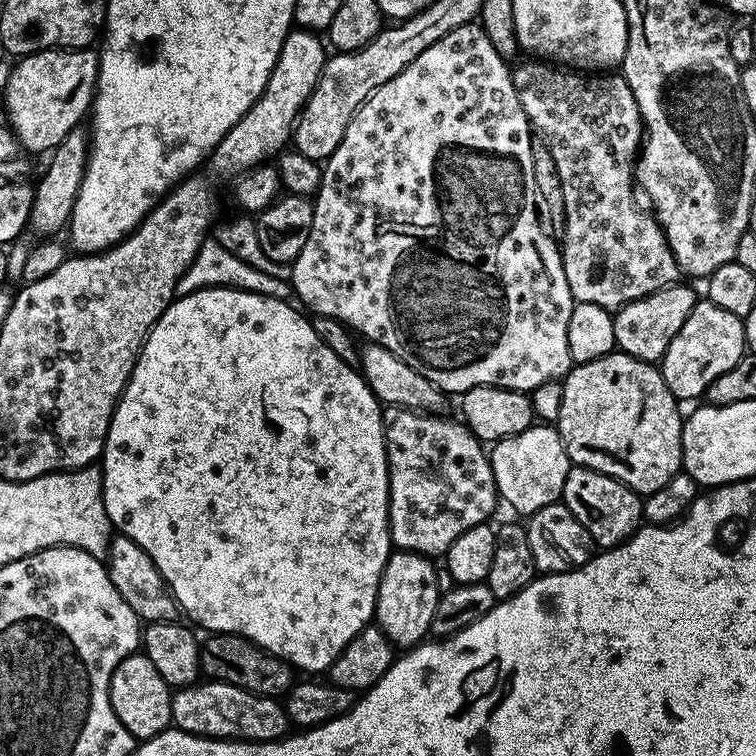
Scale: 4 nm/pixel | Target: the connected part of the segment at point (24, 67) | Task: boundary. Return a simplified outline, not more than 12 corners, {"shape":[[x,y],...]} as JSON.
{"shape":[[47,48],[4,84],[26,153],[51,153],[89,115],[99,53]]}

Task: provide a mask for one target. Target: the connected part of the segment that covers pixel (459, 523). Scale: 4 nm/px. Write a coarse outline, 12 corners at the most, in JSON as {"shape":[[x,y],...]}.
{"shape":[[385,407],[388,529],[443,557],[498,505],[468,425]]}

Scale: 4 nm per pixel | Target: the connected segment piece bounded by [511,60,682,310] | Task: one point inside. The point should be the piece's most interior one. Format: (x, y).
(614, 253)

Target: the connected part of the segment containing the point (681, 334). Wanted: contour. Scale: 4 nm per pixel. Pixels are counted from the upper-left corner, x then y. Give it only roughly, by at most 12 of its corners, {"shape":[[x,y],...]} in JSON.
{"shape":[[701,299],[662,361],[677,401],[745,352],[744,320]]}

